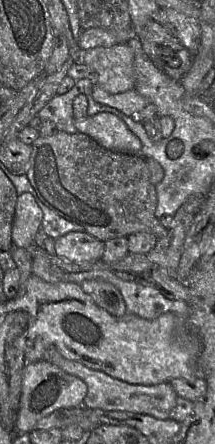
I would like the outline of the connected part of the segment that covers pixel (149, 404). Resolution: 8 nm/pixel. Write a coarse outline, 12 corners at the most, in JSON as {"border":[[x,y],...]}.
{"border":[[55,347],[41,360],[86,383],[86,408],[166,420],[178,395],[169,383],[129,384]]}

